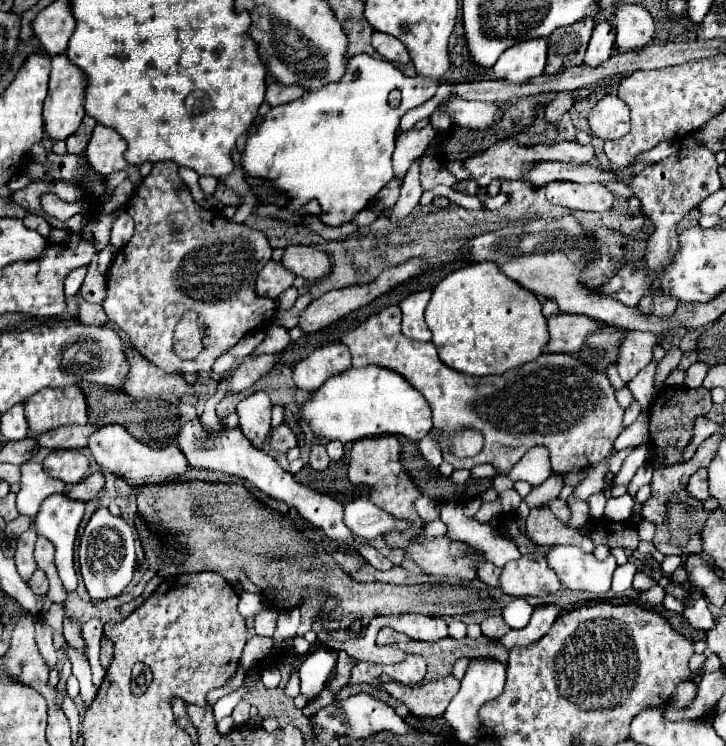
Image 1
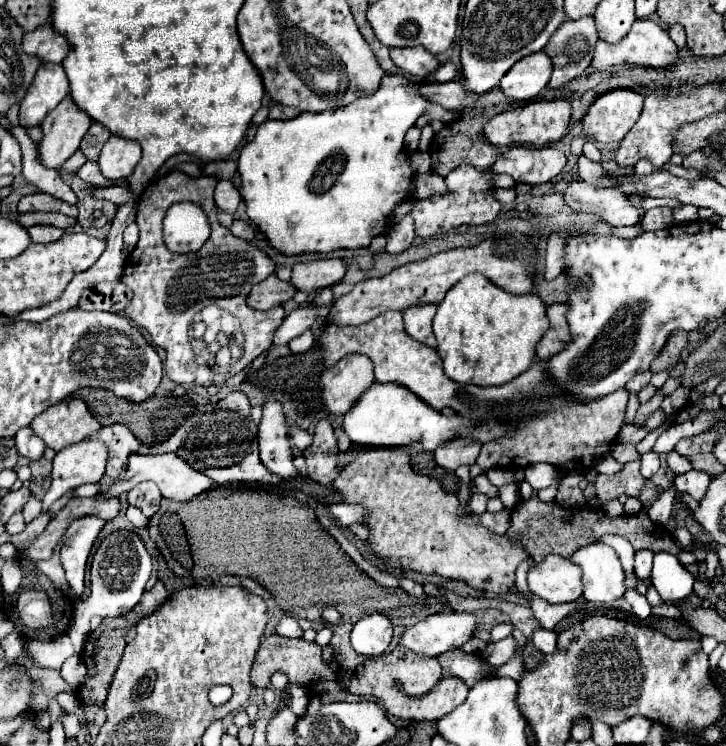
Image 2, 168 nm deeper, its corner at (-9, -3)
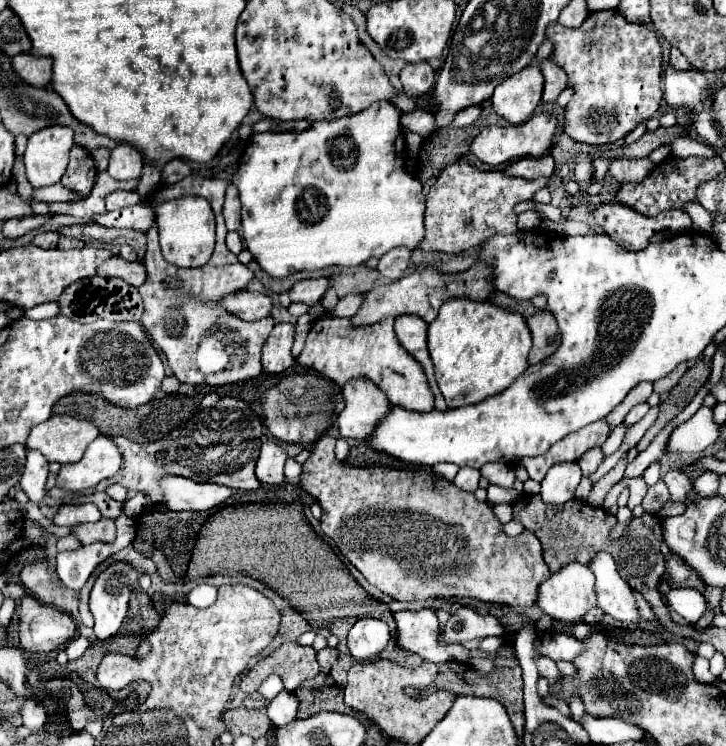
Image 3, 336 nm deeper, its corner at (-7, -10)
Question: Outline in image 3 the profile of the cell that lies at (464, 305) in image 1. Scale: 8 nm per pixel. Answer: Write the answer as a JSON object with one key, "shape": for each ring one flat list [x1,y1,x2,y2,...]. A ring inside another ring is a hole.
{"shape":[[450,298,442,304,438,318,428,324,428,352,448,410,504,392,528,368,530,346,532,336,526,320,490,302]]}

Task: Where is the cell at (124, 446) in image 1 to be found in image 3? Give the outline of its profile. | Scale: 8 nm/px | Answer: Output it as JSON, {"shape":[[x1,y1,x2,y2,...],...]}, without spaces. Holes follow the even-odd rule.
{"shape":[[168,476,162,480,164,504,170,510,194,510,206,512,216,506,222,506,234,496,234,490,210,482,194,482,180,476]]}

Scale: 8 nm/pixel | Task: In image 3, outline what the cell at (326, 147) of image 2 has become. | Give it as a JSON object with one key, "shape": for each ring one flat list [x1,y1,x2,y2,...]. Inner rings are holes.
{"shape":[[374,102,374,106,346,116,346,118,338,118,338,120,322,120,322,122,314,122,308,130,304,132,262,132,262,134,252,134,242,158,240,158,240,166,232,178,232,182,238,186,240,190,240,198,242,198,242,238,246,242,246,248,250,250,250,254,254,256,254,260,262,266,262,270,266,270,266,274,270,274,272,278,286,278,294,272,312,272,312,270,322,270,322,268,330,268,330,266,346,266,346,268,354,268,354,266,362,266,366,264,370,258,382,258,388,250,404,246,410,252,414,252,418,248,418,244,424,238,424,210,426,210,426,196,422,194,422,184,418,178,410,176,406,172,406,162,404,162,404,132,400,126,400,110,386,102]]}

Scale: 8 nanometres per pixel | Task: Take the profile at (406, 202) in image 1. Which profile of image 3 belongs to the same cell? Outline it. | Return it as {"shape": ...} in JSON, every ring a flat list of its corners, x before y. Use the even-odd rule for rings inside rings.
{"shape":[[394,248,390,250,390,254,384,254,380,258,376,270,388,280,398,280,408,268,408,262,410,262,410,252,406,248]]}

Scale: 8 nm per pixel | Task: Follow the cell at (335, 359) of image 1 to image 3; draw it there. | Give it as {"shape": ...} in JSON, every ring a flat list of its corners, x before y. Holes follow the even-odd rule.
{"shape":[[366,378,350,380,344,386,342,396,346,398,346,408,338,416,340,434,360,442,374,434,378,426,376,422,382,422,392,408,386,394,382,394,372,382,366,382]]}

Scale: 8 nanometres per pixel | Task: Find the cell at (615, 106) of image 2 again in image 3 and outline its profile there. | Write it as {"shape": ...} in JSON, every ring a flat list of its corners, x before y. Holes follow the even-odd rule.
{"shape":[[618,10,592,12,580,28,566,28,558,22,546,28,546,40,552,42,550,58,568,74,568,86,574,88,572,100,564,108,564,132,584,144,602,146,622,140,640,122,646,122,660,108,662,90,662,48,656,32,642,22,628,22]]}

